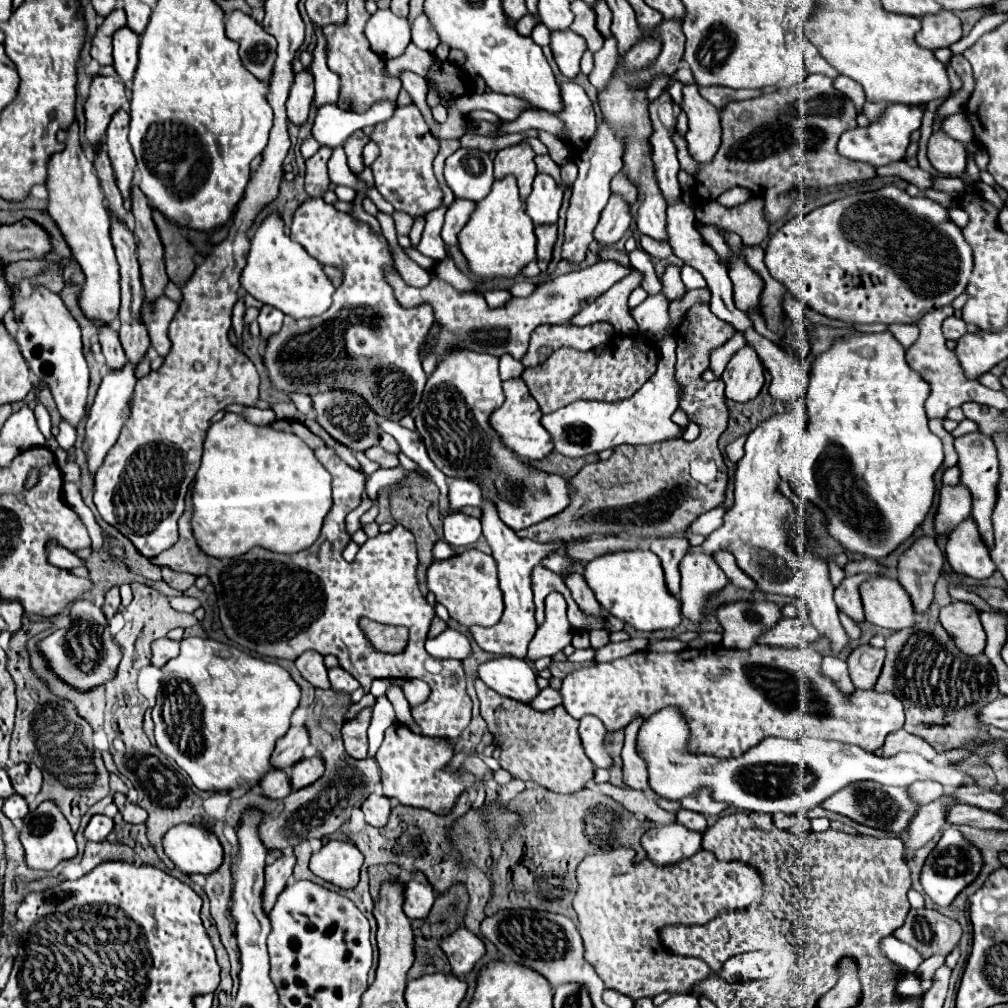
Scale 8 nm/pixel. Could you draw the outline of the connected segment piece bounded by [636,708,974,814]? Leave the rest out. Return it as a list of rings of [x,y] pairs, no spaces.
[[[664,708],[640,726],[636,748],[640,748],[640,756],[648,762],[652,790],[662,798],[682,800],[684,796],[690,796],[706,786],[714,790],[716,800],[730,802],[740,810],[800,814],[818,806],[836,790],[862,780],[874,780],[892,786],[910,786],[916,780],[936,780],[946,790],[974,782],[970,774],[948,764],[928,762],[920,754],[894,754],[890,758],[880,758],[876,754],[864,752],[858,746],[818,738],[766,738],[762,744],[742,754],[740,758],[720,760],[706,754],[696,756],[686,752],[688,736],[688,724],[684,724],[684,718],[676,708]]]

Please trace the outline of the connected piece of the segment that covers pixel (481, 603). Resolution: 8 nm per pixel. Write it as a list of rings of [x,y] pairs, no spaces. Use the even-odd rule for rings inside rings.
[[[466,550],[460,556],[448,558],[448,560],[436,560],[428,568],[428,588],[434,592],[436,600],[446,606],[450,618],[464,626],[494,626],[504,612],[502,592],[498,586],[498,570],[492,556],[478,552],[478,550]]]

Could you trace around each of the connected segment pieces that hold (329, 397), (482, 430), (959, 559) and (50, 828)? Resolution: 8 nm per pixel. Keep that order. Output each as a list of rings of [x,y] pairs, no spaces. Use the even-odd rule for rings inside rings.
[[[322,392],[312,396],[312,406],[316,410],[316,422],[340,444],[352,448],[354,452],[366,452],[376,446],[380,440],[378,418],[372,408],[360,400],[360,396],[352,396],[352,392]]]
[[[452,350],[444,356],[436,372],[426,382],[424,396],[418,404],[416,430],[436,468],[440,468],[446,476],[476,480],[476,484],[480,484],[480,490],[484,492],[482,498],[496,506],[500,520],[512,530],[522,530],[562,512],[570,504],[572,486],[570,480],[560,474],[550,474],[534,468],[528,460],[522,460],[514,450],[508,450],[508,446],[500,440],[500,436],[496,436],[496,430],[490,426],[490,414],[496,408],[500,408],[502,402],[504,402],[504,392],[498,374],[498,358],[490,354],[468,352],[468,350]]]
[[[970,516],[948,534],[946,558],[958,574],[976,580],[988,578],[996,570],[996,564],[992,564],[990,558],[990,548],[980,540],[976,522],[972,522]]]
[[[50,800],[42,802],[38,806],[38,810],[30,812],[24,818],[24,828],[22,828],[22,836],[20,842],[26,850],[26,864],[28,868],[36,868],[36,870],[54,870],[62,860],[70,860],[76,856],[76,840],[74,834],[70,830],[70,824],[64,820],[62,812],[58,810],[58,806]]]

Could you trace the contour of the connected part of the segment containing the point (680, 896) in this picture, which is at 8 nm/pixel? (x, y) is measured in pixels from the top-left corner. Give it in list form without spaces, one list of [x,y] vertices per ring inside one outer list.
[[[618,846],[606,852],[606,858],[584,858],[576,868],[576,880],[578,890],[572,900],[572,906],[578,914],[578,930],[584,940],[584,958],[594,966],[596,974],[602,978],[604,986],[610,990],[616,990],[624,996],[630,996],[632,1000],[638,998],[654,998],[662,992],[670,994],[694,994],[694,986],[706,980],[712,970],[706,962],[696,958],[684,958],[670,954],[662,940],[660,930],[670,924],[706,924],[714,920],[720,912],[734,912],[734,910],[746,910],[754,904],[760,904],[764,898],[764,892],[768,894],[768,910],[766,916],[778,914],[780,910],[780,898],[788,898],[790,892],[782,892],[778,886],[772,890],[774,884],[782,882],[782,874],[768,874],[763,876],[754,870],[752,866],[746,866],[742,862],[720,862],[716,856],[708,850],[696,852],[690,860],[682,864],[668,864],[668,866],[656,866],[652,860],[644,858],[636,864],[636,852],[628,846]]]

